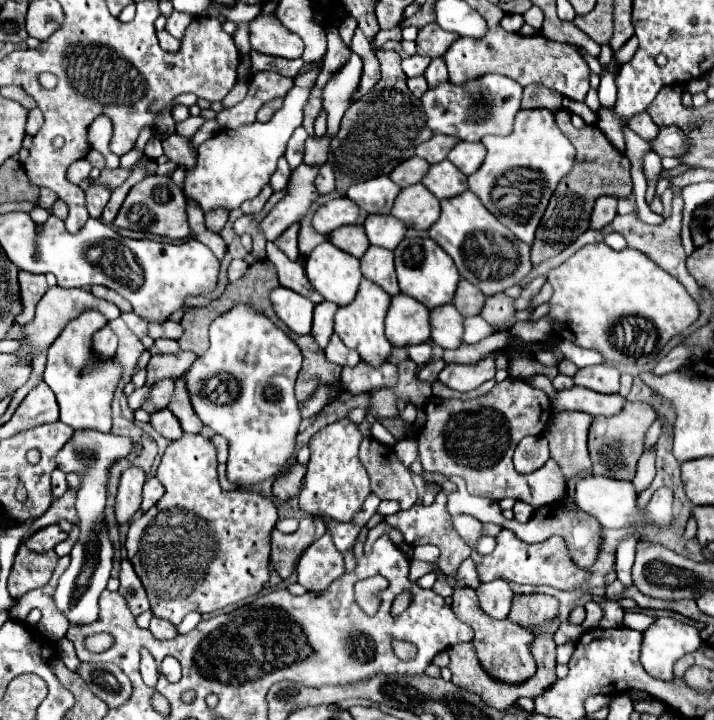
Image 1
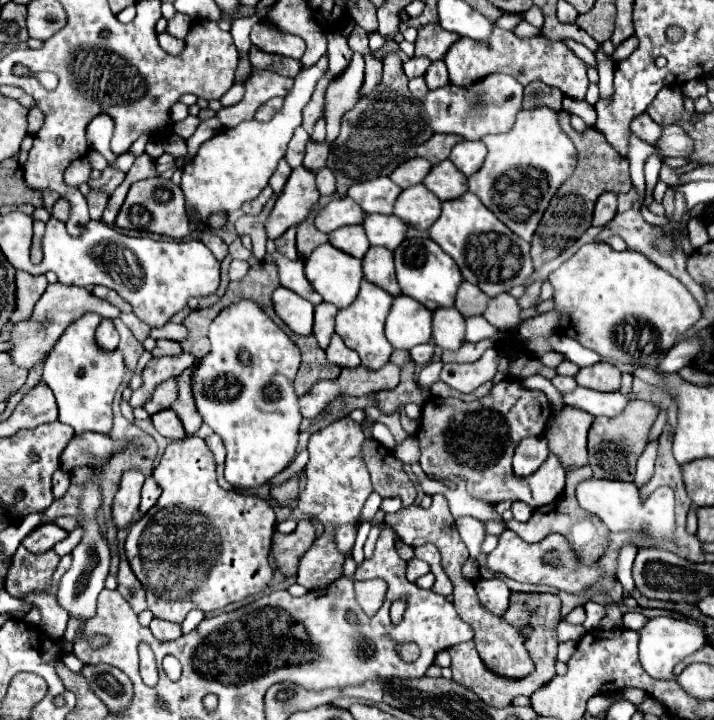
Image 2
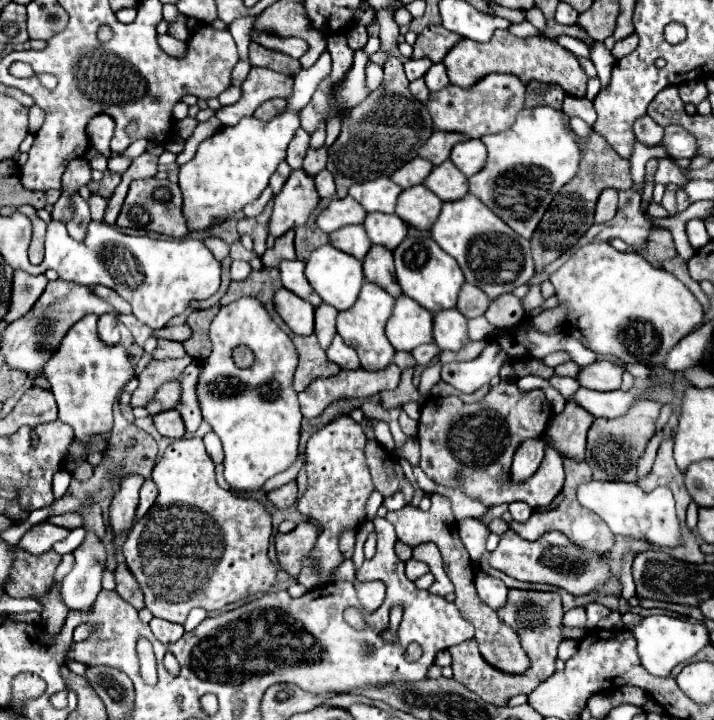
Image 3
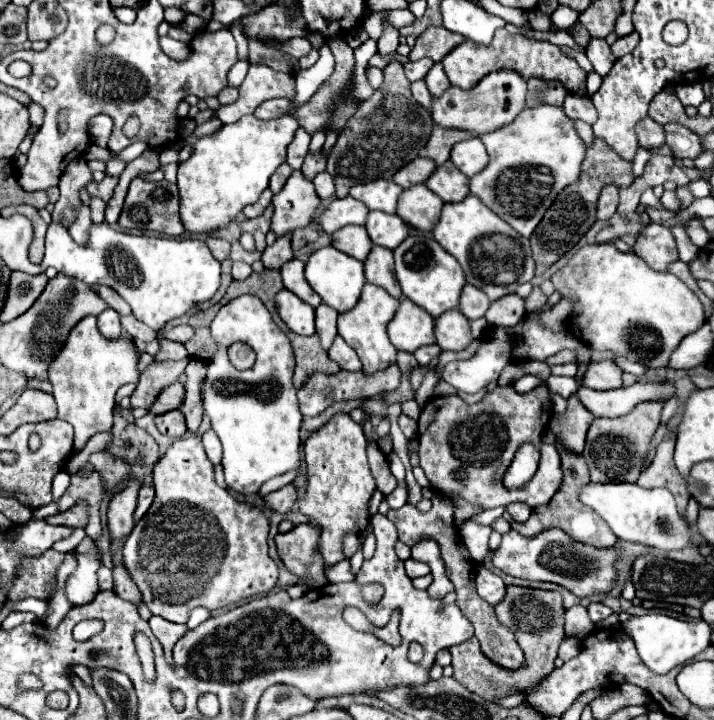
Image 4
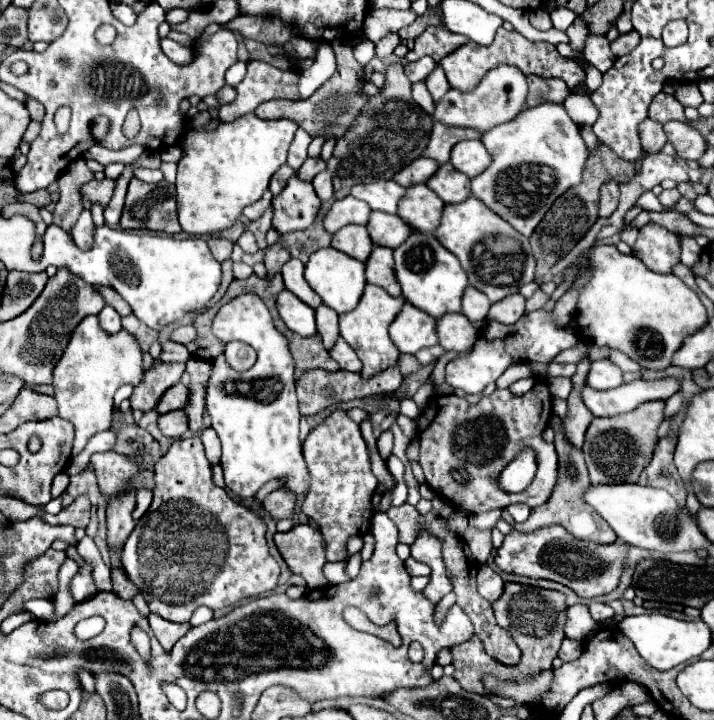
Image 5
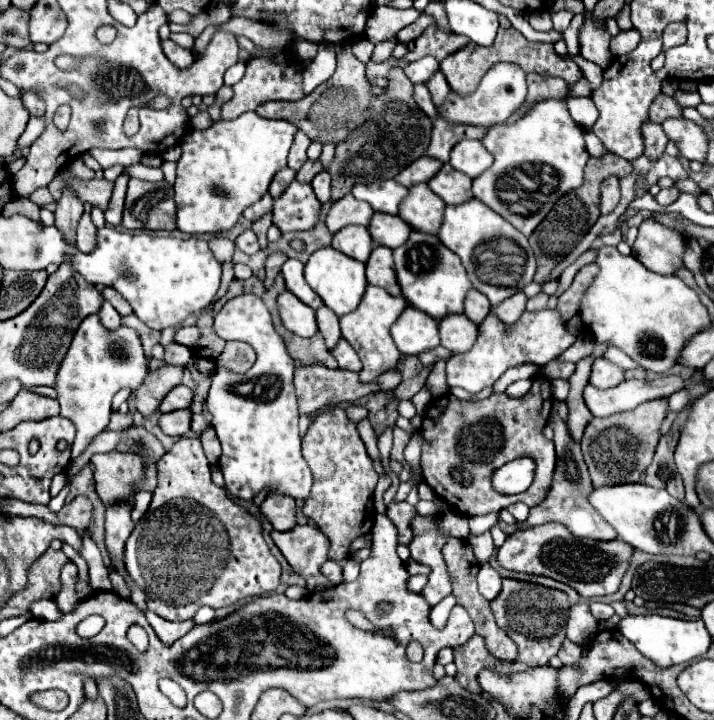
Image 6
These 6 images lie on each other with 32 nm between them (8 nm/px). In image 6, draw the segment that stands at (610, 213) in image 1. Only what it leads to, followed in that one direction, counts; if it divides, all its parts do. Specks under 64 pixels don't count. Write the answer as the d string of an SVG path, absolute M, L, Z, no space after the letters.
M610 176L608 180L604 180L602 184L602 204L600 204L600 210L602 214L608 214L616 208L620 200L620 186L618 186L618 178L616 176Z

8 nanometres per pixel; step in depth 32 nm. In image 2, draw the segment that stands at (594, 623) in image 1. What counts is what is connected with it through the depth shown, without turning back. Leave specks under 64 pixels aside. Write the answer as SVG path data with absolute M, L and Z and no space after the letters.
M588 602L584 608L586 608L586 622L584 622L584 628L586 628L586 630L598 628L598 622L606 616L606 608L600 606L600 604L596 604L596 602Z

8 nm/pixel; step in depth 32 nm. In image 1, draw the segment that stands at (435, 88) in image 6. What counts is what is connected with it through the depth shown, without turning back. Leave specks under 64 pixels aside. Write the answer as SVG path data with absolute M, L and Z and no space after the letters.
M436 58L430 62L428 70L424 72L426 80L428 80L428 86L438 86L442 82L448 80L448 70L446 70L446 64L444 64L444 58Z

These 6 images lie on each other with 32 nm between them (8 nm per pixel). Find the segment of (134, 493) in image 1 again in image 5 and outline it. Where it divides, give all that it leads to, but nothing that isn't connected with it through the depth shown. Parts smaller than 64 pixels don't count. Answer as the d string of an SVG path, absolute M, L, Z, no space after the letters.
M136 490L128 492L128 496L120 496L108 504L106 510L106 532L108 532L108 548L122 552L126 538L134 530L134 520L132 520L132 508L136 504L134 494Z

